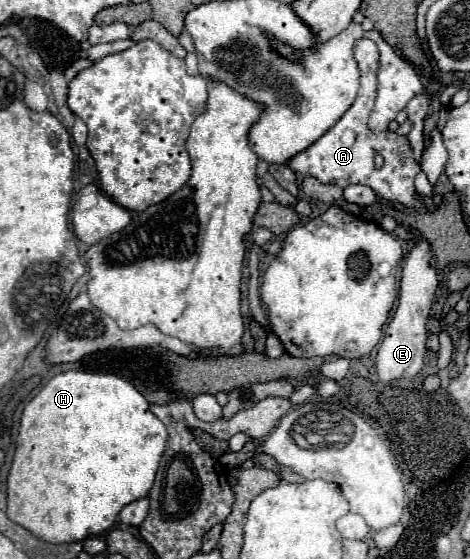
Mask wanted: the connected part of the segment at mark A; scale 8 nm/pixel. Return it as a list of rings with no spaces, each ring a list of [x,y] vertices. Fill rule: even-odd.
[[[360,38],[354,46],[354,56],[356,56],[358,68],[362,72],[356,102],[346,110],[346,114],[324,136],[320,136],[306,150],[292,156],[288,160],[288,166],[294,172],[314,176],[320,182],[338,184],[342,188],[346,188],[350,184],[364,184],[364,186],[370,186],[378,196],[382,196],[386,200],[394,200],[408,208],[416,208],[416,206],[420,206],[420,196],[414,188],[414,178],[420,172],[420,164],[416,160],[412,160],[412,148],[408,144],[408,138],[398,136],[396,132],[374,134],[368,128],[368,116],[374,108],[378,87],[378,48],[372,40]],[[374,154],[380,154],[384,158],[382,168],[374,168]]]

